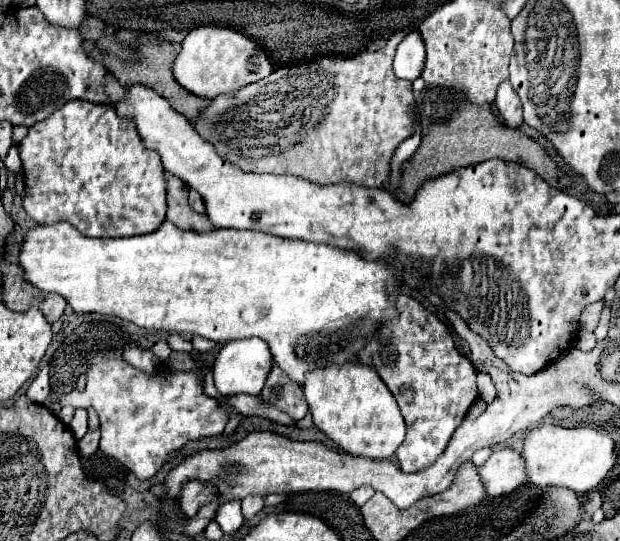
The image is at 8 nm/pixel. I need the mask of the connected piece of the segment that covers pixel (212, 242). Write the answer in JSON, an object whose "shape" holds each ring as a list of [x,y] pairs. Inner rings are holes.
{"shape":[[[65,221],[37,225],[25,233],[19,249],[19,265],[25,281],[39,291],[59,293],[77,315],[115,315],[139,327],[201,335],[217,343],[251,335],[261,337],[269,343],[273,361],[299,385],[304,384],[305,373],[311,369],[355,359],[357,351],[381,327],[379,323],[397,317],[393,295],[401,287],[395,267],[381,265],[381,261],[365,261],[353,255],[353,251],[279,237],[265,241],[265,233],[259,231],[181,231],[171,221],[165,221],[149,235],[119,239],[85,237]]]}

